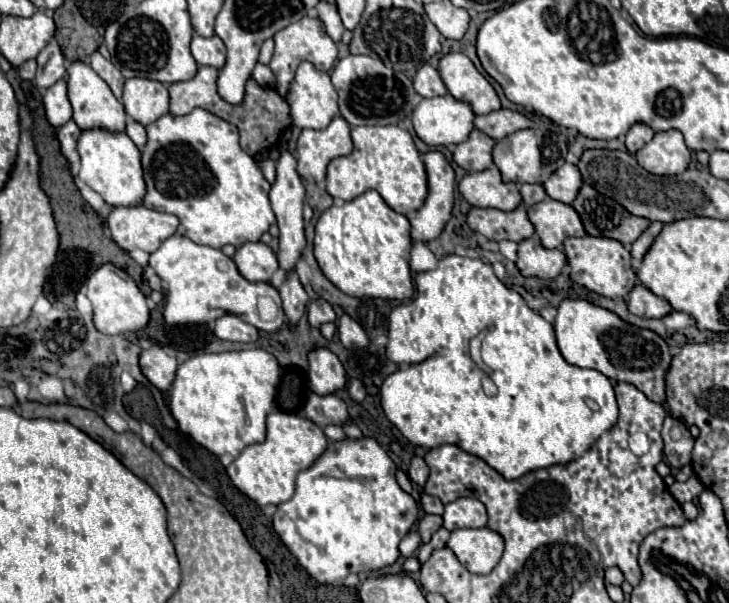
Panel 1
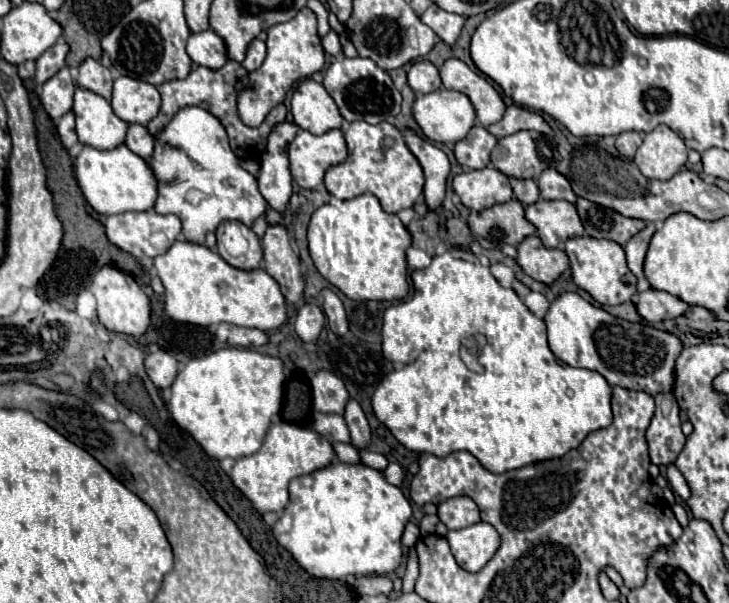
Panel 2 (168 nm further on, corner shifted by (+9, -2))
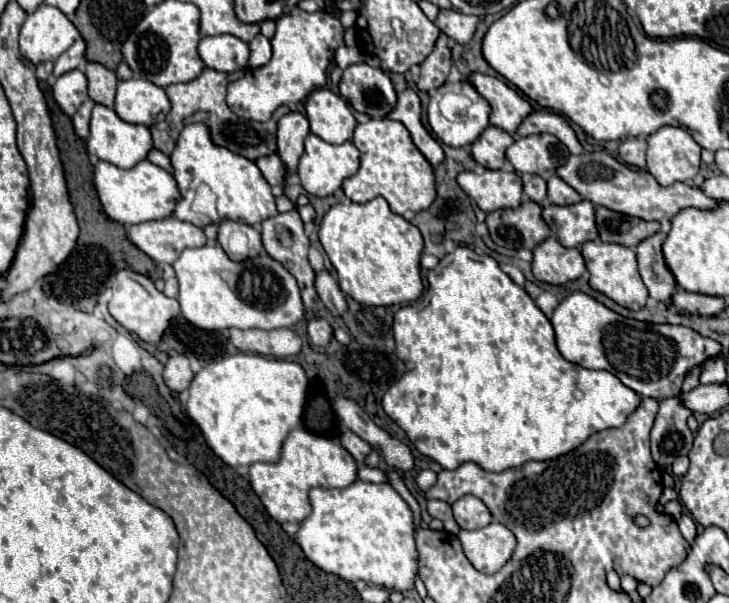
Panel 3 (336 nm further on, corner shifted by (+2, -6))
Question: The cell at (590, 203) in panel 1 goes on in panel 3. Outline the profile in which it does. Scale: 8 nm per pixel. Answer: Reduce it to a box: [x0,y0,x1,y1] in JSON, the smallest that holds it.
[596,207,660,249]

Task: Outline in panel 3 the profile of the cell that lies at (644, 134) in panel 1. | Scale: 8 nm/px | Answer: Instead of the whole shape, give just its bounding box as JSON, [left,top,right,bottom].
[618,137,646,169]

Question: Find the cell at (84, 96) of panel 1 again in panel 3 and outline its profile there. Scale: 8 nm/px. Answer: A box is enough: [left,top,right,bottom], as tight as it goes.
[88,105,152,169]

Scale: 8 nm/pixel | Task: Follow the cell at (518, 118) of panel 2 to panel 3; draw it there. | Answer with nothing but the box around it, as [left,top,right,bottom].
[516,111,582,155]

